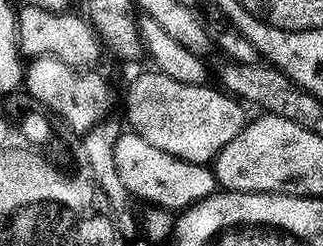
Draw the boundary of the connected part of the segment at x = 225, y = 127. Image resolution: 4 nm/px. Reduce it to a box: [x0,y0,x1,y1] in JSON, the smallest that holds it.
[126,74,247,165]

